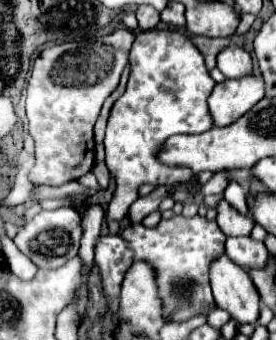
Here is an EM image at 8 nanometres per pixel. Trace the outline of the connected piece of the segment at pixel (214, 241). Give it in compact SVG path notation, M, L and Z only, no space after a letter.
M173 216L169 220L161 220L155 228L131 224L119 236L127 240L133 260L145 260L153 266L157 290L163 302L163 318L167 322L183 322L189 320L191 314L207 314L211 306L215 306L209 286L209 264L225 254L227 238L215 220L201 216Z

